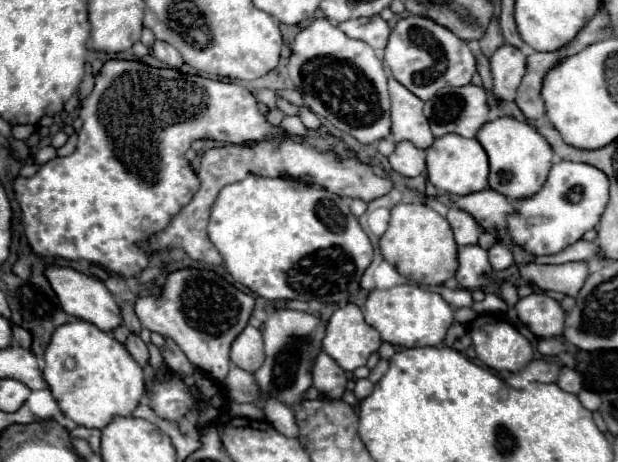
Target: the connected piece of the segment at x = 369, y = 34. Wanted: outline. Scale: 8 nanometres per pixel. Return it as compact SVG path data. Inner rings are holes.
M373 16L373 18L355 18L355 20L347 20L341 22L339 28L349 36L349 38L357 38L367 42L371 48L375 48L377 52L381 52L387 46L391 28L389 24L381 18L381 16Z

